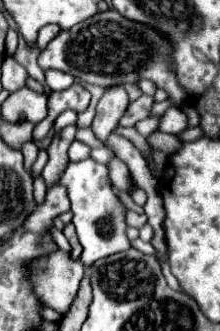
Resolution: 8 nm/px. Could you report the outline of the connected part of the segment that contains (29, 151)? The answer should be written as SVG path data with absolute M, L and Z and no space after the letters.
M25 142L23 146L21 146L21 152L23 152L24 156L24 168L27 172L31 172L33 162L35 162L35 158L37 158L37 146L33 144L33 142Z

